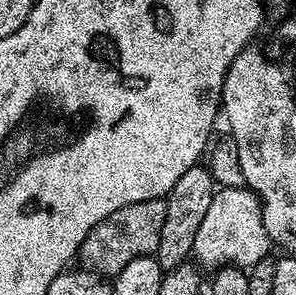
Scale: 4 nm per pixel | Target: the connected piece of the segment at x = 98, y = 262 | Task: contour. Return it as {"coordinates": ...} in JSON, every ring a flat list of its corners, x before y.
{"coordinates":[[147,199,126,205,108,219,98,221,94,229,82,241,78,252,78,263,83,270,101,277,115,277,130,261,147,255,155,256,158,241,162,241,162,221,166,221,164,199]]}

